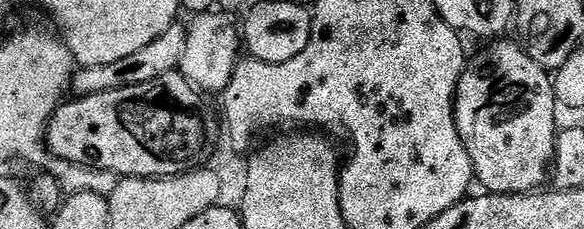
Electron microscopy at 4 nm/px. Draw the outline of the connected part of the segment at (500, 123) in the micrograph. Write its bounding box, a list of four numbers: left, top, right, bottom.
[456,40,558,194]

